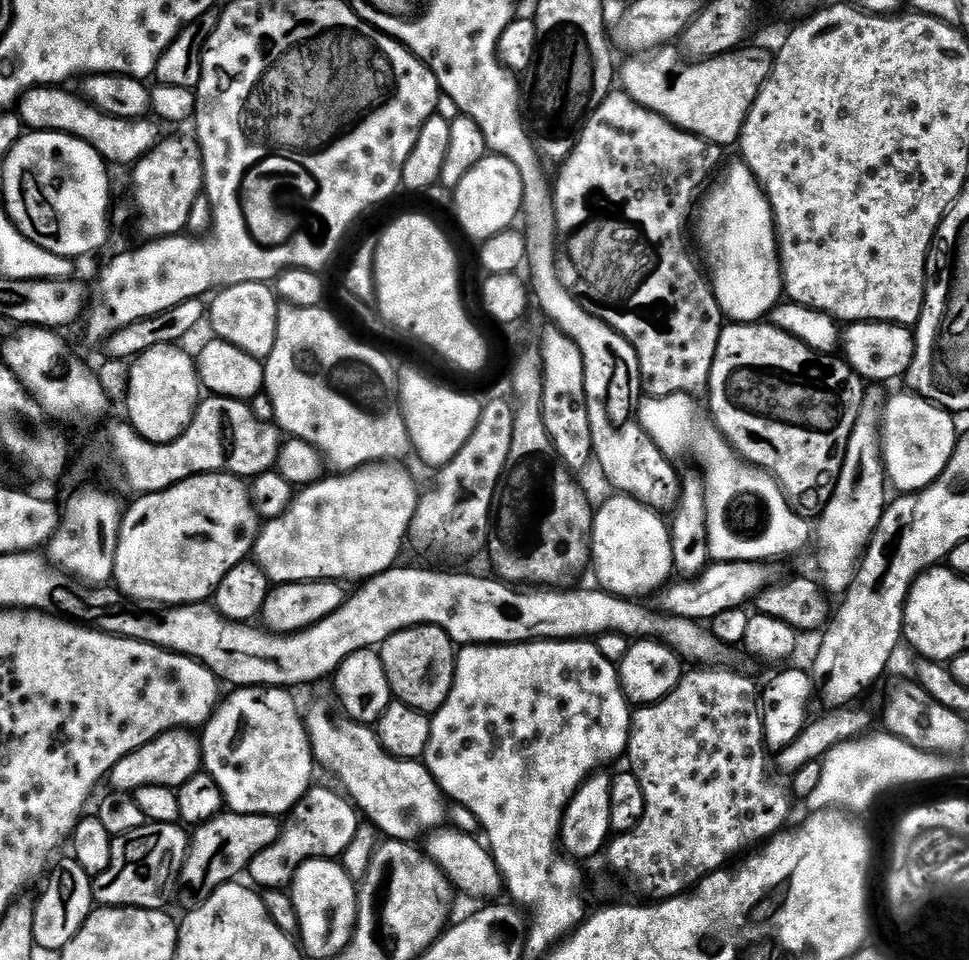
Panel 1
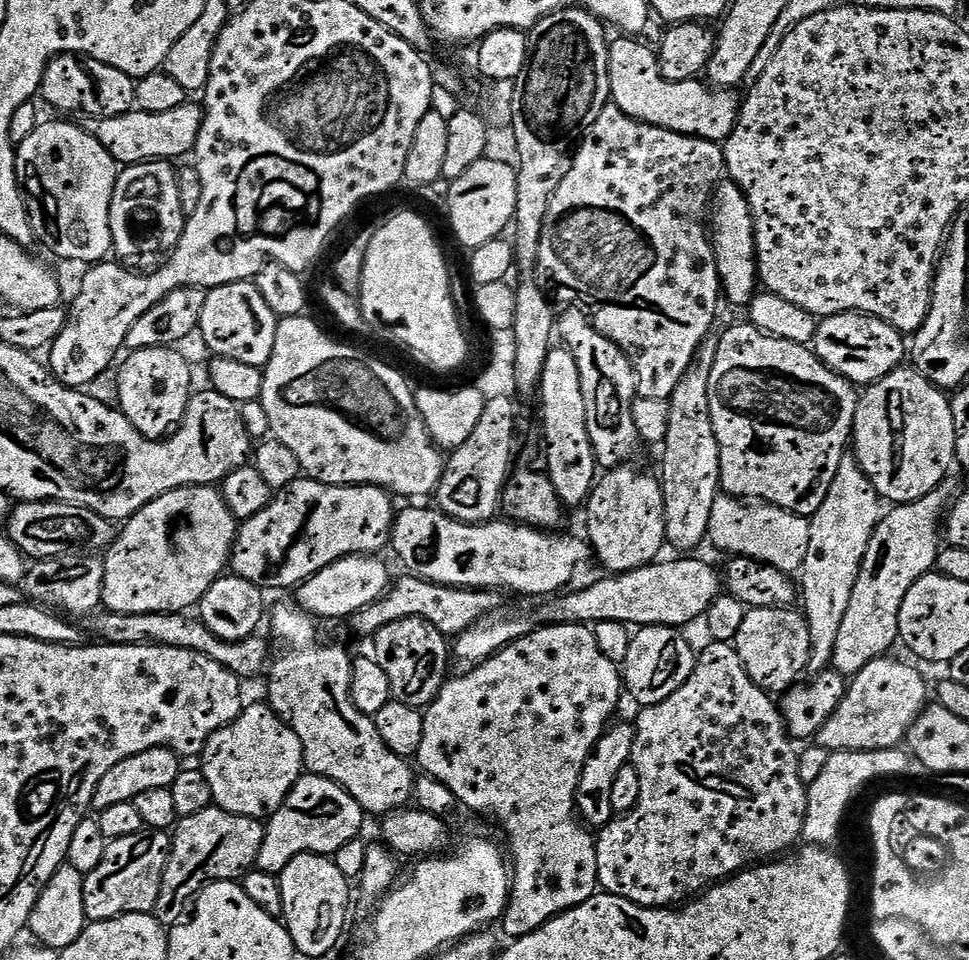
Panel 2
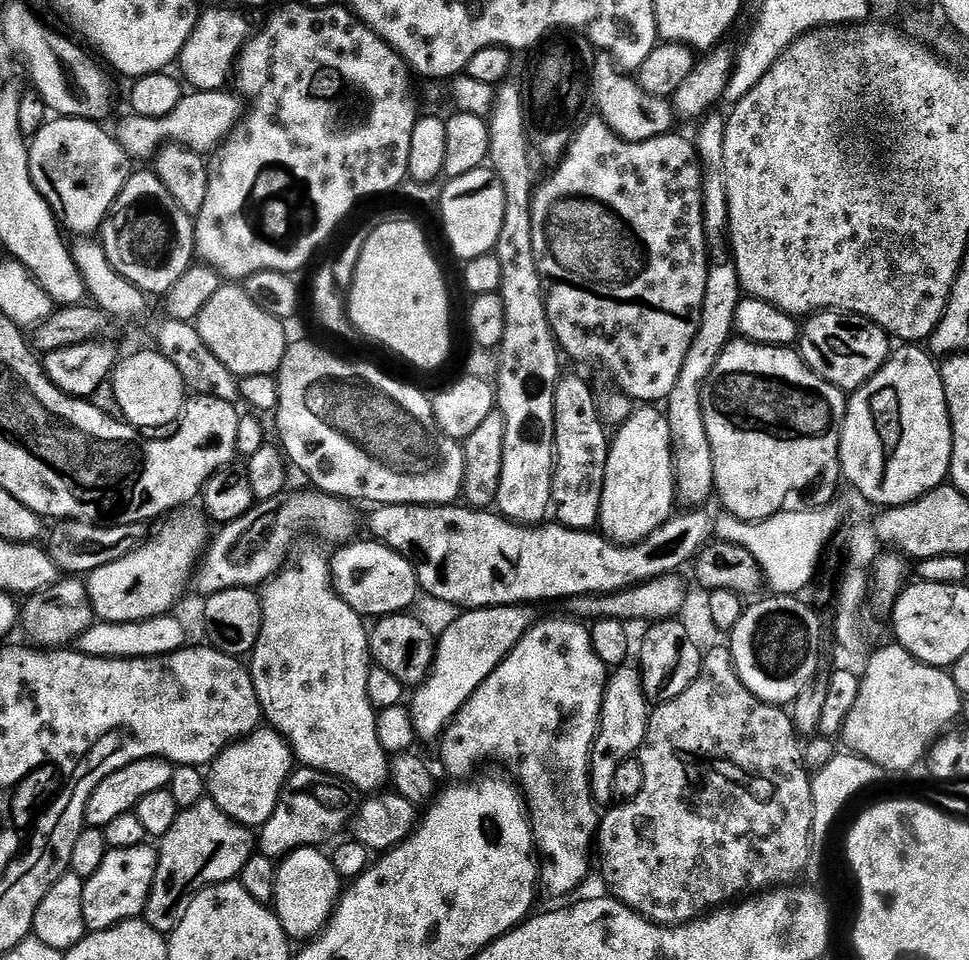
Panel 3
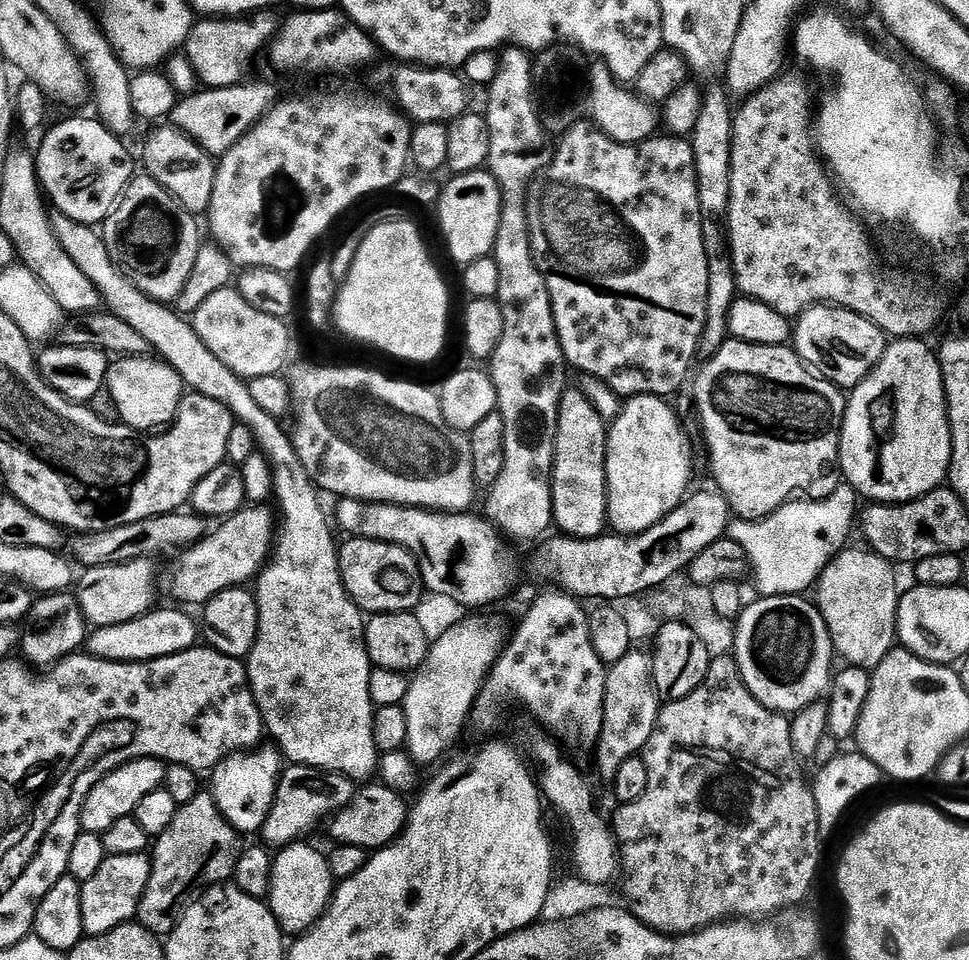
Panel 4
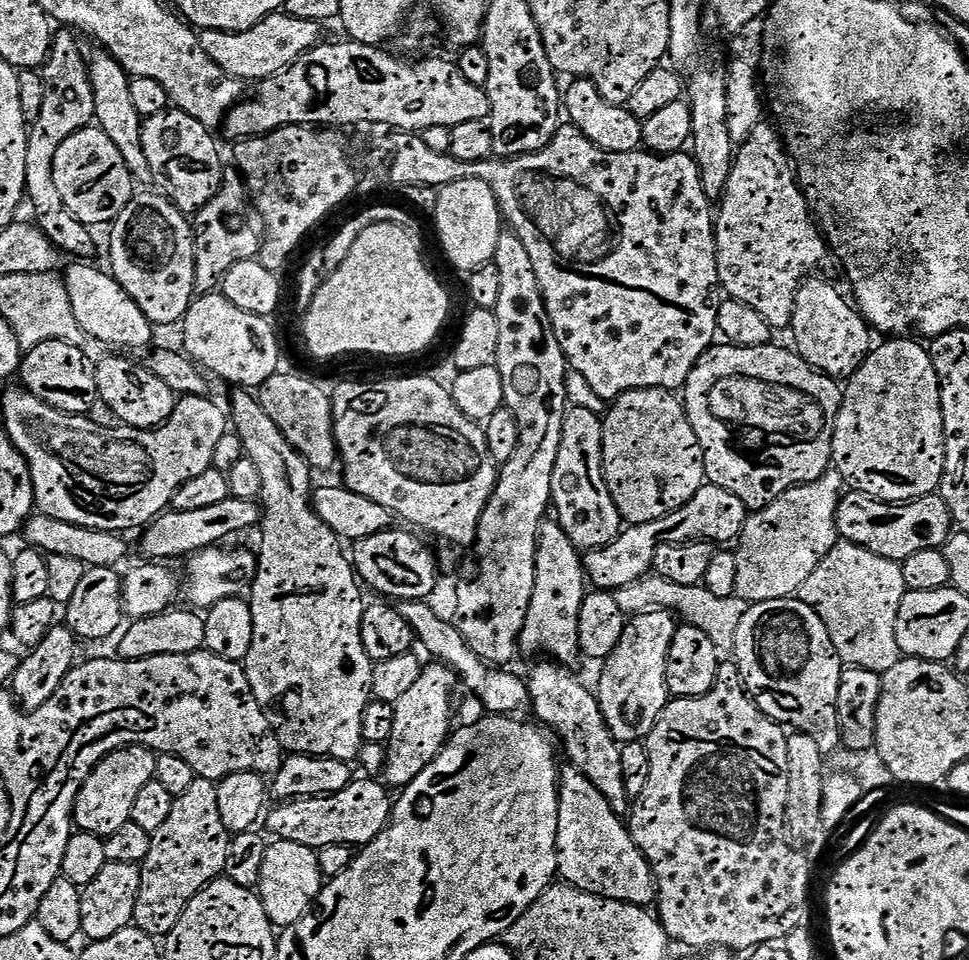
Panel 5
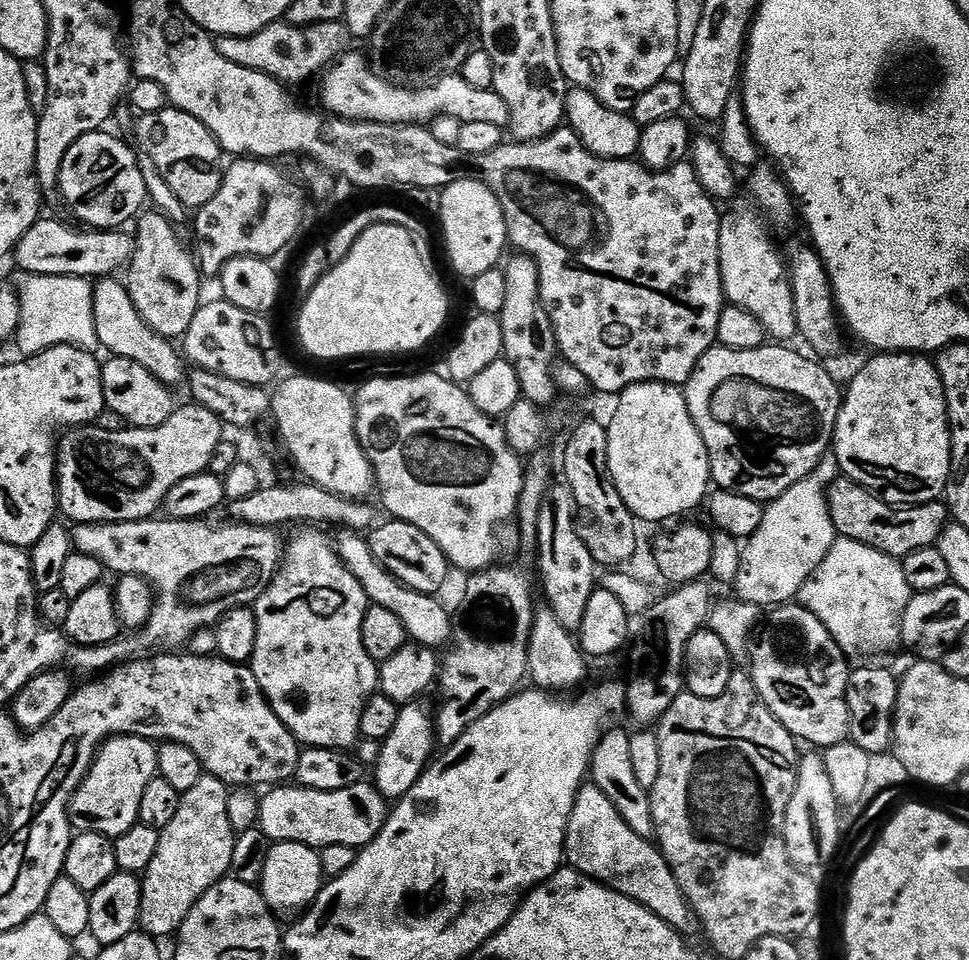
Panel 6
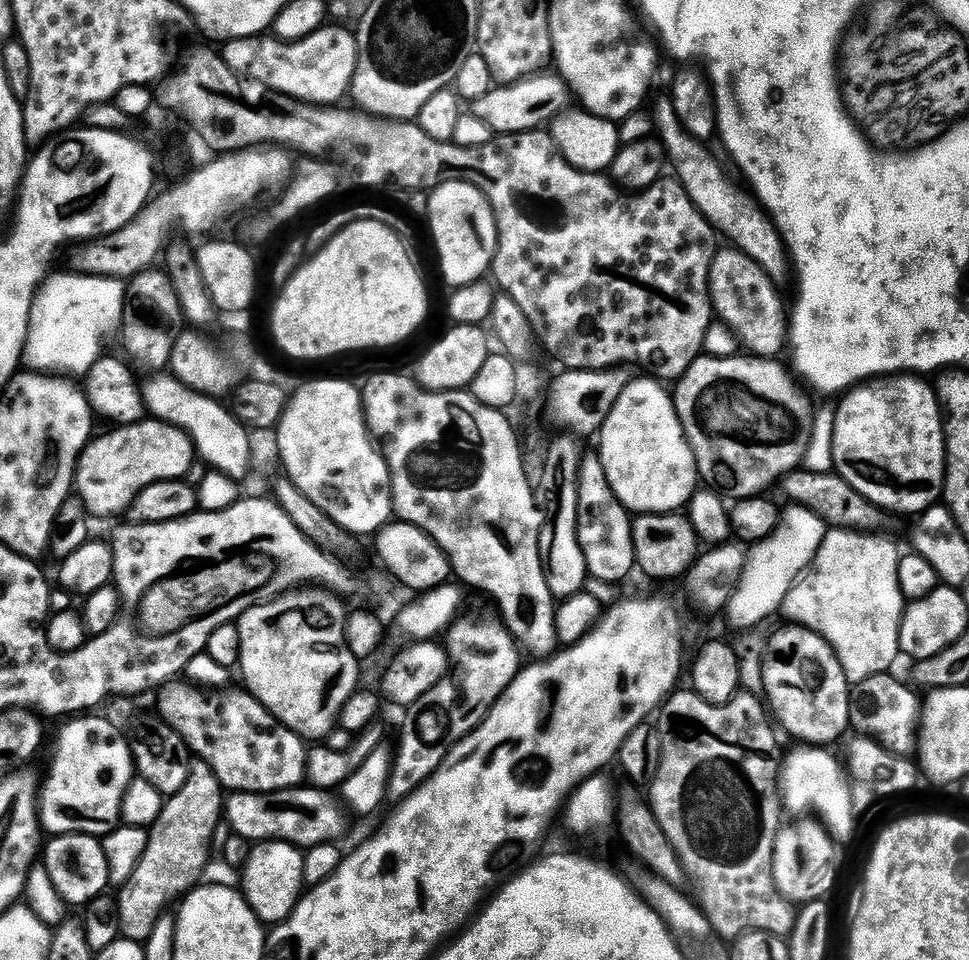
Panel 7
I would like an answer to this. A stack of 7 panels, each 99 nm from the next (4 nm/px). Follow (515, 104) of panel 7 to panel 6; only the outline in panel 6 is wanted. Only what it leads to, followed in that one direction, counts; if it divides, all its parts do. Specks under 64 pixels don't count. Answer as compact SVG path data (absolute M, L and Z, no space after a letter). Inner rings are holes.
M355 50L340 57L323 73L324 85L320 88L320 100L325 113L339 116L341 120L369 120L379 124L420 124L431 122L438 116L453 116L460 124L486 122L504 128L508 123L508 107L498 93L491 88L478 90L470 86L463 75L443 76L433 84L419 90L395 86L376 75L369 57Z

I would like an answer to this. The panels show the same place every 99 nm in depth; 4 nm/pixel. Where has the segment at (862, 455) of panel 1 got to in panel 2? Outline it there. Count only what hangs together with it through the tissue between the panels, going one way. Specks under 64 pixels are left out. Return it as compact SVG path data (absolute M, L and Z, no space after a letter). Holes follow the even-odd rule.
M844 459L826 496L809 527L807 554L801 567L800 588L804 613L810 626L812 654L809 671L820 674L831 663L838 629L850 604L861 562L873 530L882 518L881 499L864 469L854 460Z

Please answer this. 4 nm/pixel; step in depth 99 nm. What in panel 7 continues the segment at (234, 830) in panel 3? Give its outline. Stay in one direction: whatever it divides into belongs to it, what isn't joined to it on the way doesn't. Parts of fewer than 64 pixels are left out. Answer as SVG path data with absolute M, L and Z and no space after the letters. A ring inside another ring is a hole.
M205 760L191 761L186 786L167 797L164 809L148 833L146 854L138 862L138 870L119 889L120 935L126 940L143 942L150 938L154 926L168 908L188 895L201 883L200 875L208 864L208 855L214 852L212 839L215 827L226 812L226 792L221 788L214 770Z

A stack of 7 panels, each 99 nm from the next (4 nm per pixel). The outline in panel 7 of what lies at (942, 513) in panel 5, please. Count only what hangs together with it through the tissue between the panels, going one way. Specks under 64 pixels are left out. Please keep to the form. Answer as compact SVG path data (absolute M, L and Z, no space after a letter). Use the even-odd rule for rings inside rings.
M797 470L789 472L782 481L782 489L789 496L793 505L808 508L818 518L822 518L829 529L847 528L850 532L867 532L869 534L888 534L895 526L897 517L884 511L874 502L870 502L854 486L847 484L835 471L804 472Z

